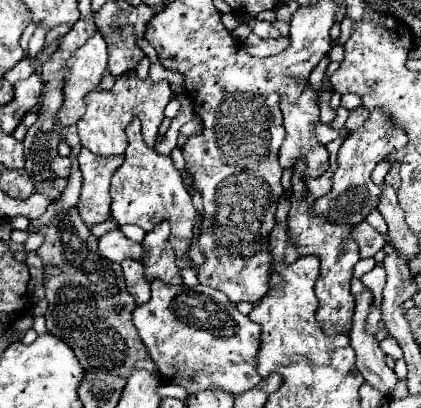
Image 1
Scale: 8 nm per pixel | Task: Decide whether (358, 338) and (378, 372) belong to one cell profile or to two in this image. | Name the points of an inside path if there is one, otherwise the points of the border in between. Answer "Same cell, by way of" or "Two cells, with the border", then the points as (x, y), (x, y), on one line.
Same cell, by way of (370, 353)

